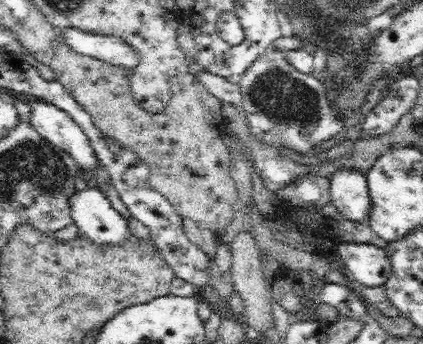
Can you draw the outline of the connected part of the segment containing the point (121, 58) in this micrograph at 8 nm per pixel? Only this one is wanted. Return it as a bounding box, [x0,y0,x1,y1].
[62,28,139,69]

